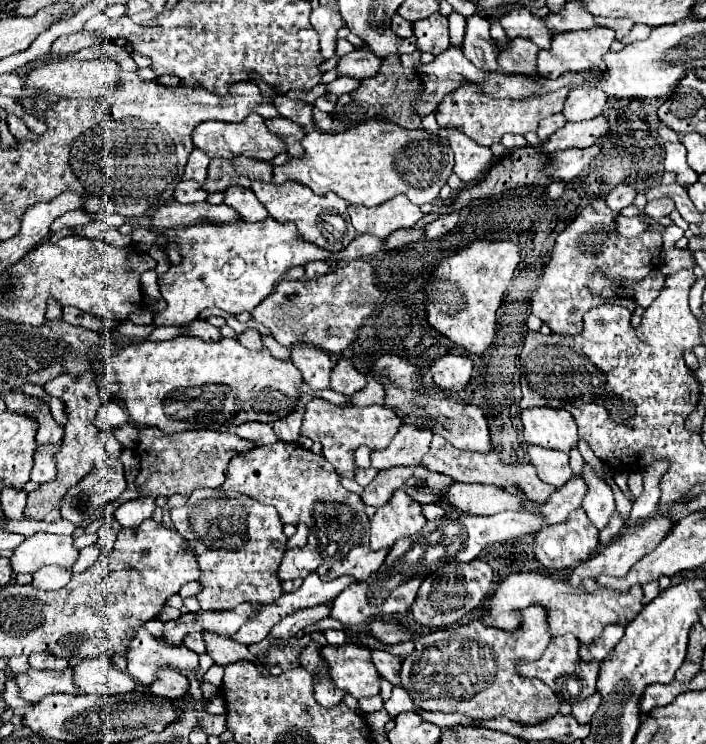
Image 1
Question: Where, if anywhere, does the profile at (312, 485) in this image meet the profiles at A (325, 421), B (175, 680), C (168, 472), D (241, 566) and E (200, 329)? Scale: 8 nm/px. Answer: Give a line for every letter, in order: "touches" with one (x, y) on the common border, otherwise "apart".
A: touches (331, 463)
B: apart
C: touches (230, 459)
D: touches (255, 500)
E: apart

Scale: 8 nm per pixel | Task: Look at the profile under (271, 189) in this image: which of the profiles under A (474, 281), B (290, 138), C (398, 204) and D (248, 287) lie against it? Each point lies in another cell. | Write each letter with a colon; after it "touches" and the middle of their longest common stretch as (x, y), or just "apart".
A: apart
B: apart
C: touches (350, 220)
D: touches (310, 241)

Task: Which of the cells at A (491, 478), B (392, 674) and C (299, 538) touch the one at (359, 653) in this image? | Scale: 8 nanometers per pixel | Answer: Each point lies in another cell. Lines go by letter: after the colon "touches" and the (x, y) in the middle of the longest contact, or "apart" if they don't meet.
A: apart
B: touches (373, 663)
C: apart

